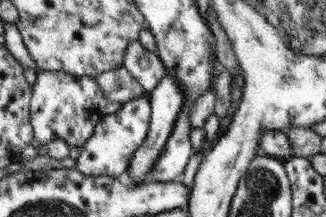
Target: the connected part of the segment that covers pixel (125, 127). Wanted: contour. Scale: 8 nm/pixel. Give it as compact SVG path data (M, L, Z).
M144 97L125 102L115 113L104 115L96 123L92 136L80 148L81 153L76 160L77 169L85 175L121 178L126 174L134 153L144 143L149 131L150 117L151 104Z

